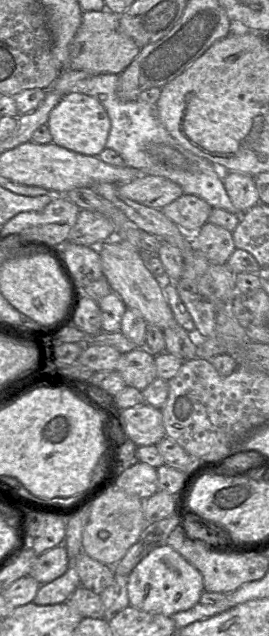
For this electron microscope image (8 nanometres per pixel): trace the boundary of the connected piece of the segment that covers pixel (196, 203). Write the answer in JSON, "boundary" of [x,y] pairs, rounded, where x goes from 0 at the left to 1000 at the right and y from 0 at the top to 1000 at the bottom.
{"boundary":[[[680,305],[599,330],[684,365],[721,368],[773,349],[788,325],[725,307]]]}

